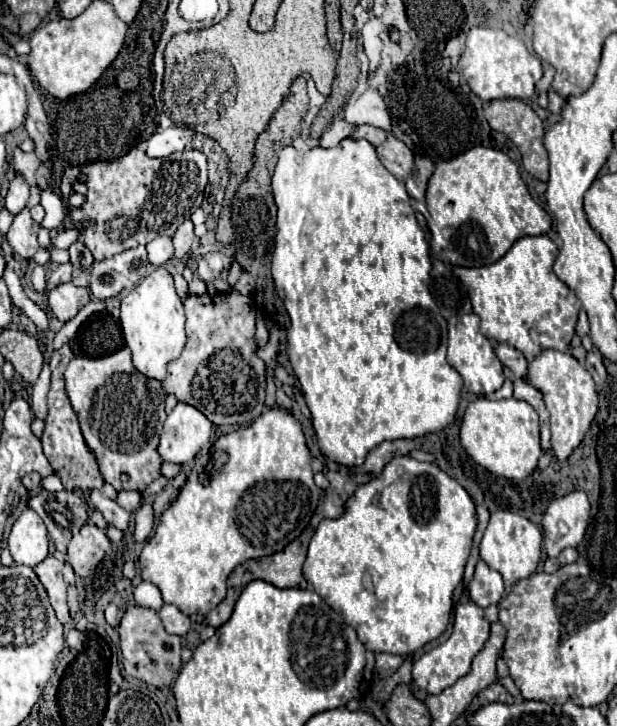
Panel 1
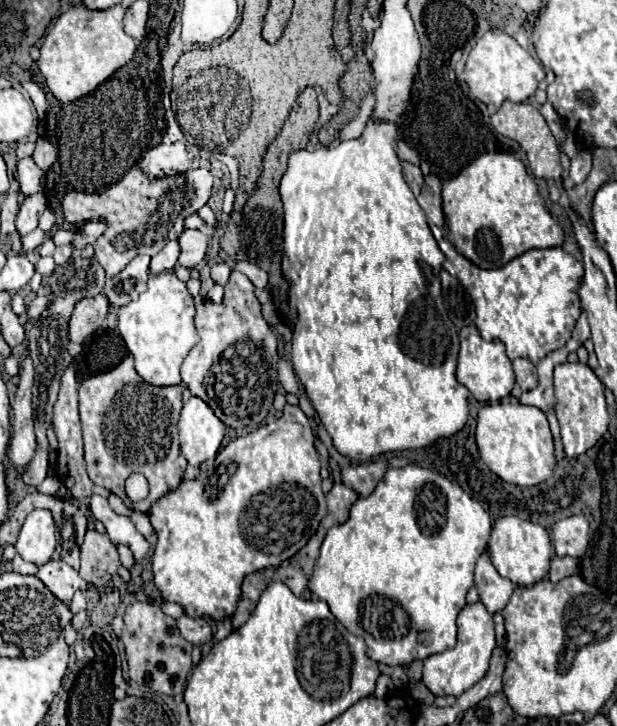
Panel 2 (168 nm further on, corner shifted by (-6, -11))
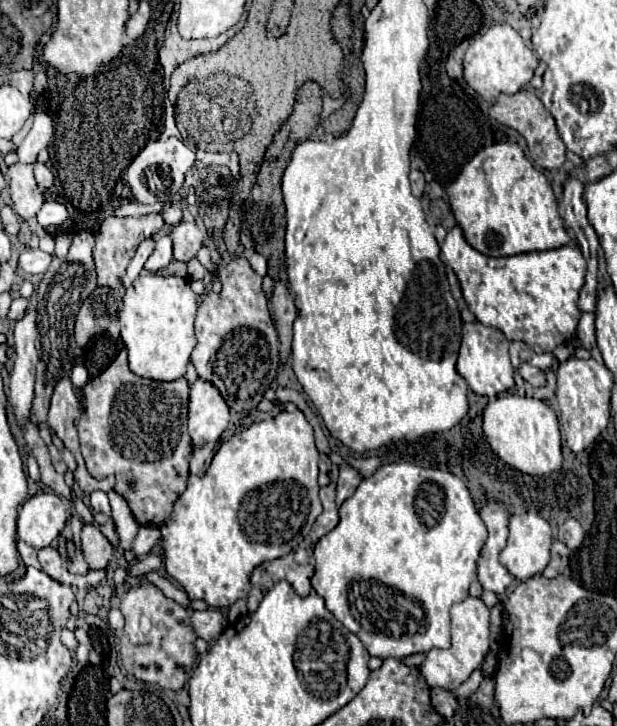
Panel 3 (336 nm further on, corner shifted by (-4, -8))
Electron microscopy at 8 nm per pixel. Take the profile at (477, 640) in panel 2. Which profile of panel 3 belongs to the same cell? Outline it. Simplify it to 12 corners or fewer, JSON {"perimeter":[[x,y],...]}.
{"perimeter":[[477,597],[451,609],[453,645],[429,651],[429,687],[457,689],[489,651],[489,609]]}

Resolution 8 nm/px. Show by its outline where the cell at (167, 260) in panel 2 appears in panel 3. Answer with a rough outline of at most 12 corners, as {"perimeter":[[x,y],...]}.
{"perimeter":[[169,235],[157,239],[155,251],[145,263],[147,271],[159,271],[173,259]]}

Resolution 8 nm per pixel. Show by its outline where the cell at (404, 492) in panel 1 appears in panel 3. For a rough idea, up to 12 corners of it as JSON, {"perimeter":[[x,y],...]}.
{"perimeter":[[389,463],[315,545],[371,657],[451,645],[487,527],[467,485]]}

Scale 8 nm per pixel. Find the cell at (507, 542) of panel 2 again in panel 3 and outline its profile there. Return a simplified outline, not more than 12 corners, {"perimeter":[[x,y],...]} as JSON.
{"perimeter":[[537,512],[510,514],[499,561],[525,581],[547,567],[551,525]]}

